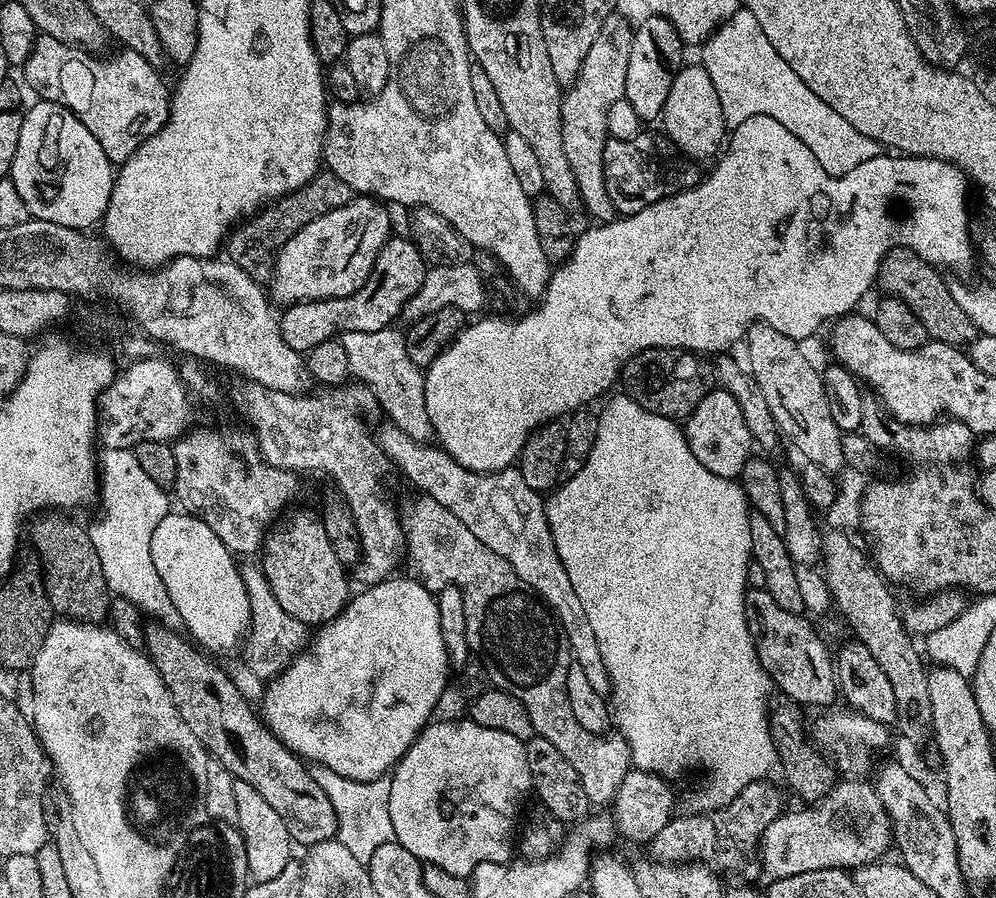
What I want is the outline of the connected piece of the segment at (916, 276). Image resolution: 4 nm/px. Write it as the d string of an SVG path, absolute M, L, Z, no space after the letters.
M893 248L887 256L880 259L880 268L876 271L875 287L881 288L881 293L897 296L910 310L914 310L916 317L926 326L929 340L937 340L943 344L967 346L976 339L978 331L974 322L966 316L965 311L954 302L948 289L949 281L940 277L941 269L937 265L929 264L920 255L909 248Z

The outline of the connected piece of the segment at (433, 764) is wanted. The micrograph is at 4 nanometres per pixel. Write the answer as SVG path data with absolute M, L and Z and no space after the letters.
M471 718L464 720L440 720L429 723L427 728L421 730L415 742L406 750L406 754L395 765L390 776L390 822L394 826L395 843L400 844L410 854L414 854L424 864L433 864L450 874L456 874L465 878L471 877L473 870L482 862L502 864L513 859L514 833L516 828L516 815L520 812L520 803L524 795L532 792L532 775L530 774L530 762L526 762L525 741L514 738L514 734L502 734L502 730L490 730L486 726L478 726Z

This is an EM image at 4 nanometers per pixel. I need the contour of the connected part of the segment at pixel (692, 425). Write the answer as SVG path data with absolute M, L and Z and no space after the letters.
M719 386L705 392L691 416L683 421L682 431L694 458L698 458L706 470L727 480L739 477L742 466L754 452L754 441L750 430L746 430L746 418L742 418L738 402L734 402L734 396Z

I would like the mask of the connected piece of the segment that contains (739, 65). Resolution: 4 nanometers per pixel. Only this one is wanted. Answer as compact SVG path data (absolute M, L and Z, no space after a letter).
M737 7L733 16L720 25L702 45L702 65L713 79L721 98L722 114L728 126L746 122L746 118L769 116L778 118L790 134L794 134L818 158L822 170L831 176L845 176L854 166L878 155L878 145L862 134L842 114L822 102L798 74L774 50L770 38L762 30L758 18L748 8Z

